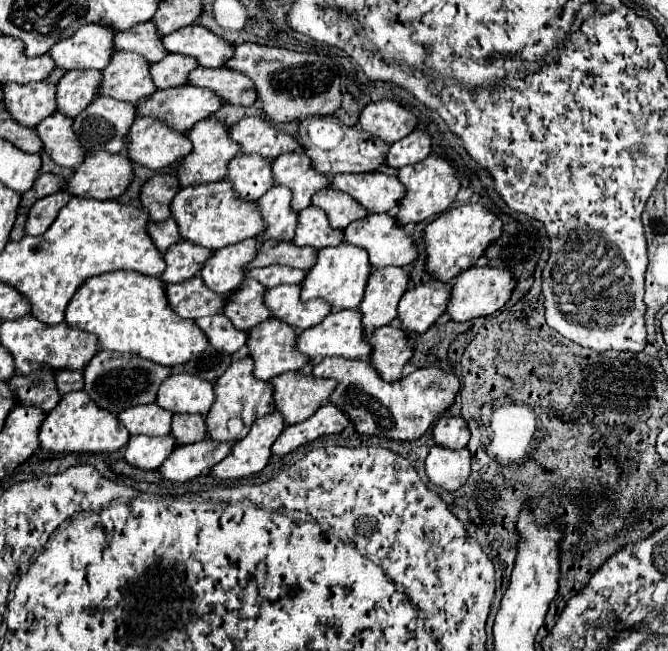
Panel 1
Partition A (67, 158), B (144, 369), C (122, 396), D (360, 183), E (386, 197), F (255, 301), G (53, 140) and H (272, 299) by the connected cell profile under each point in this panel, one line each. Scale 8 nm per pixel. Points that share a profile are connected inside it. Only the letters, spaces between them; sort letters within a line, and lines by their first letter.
A G
B C
D E
F
H

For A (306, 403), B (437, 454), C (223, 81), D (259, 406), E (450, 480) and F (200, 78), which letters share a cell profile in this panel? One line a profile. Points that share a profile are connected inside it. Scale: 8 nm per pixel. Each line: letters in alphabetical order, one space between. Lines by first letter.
A
B E
C F
D

